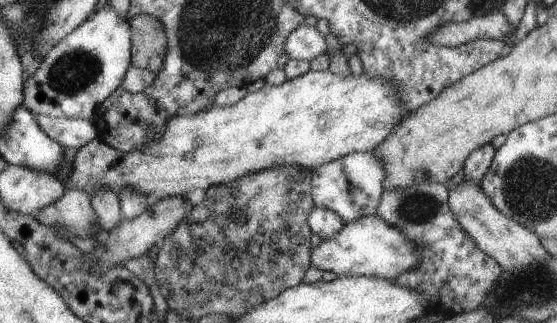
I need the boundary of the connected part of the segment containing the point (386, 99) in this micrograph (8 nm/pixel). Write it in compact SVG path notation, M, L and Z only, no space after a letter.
M328 69L312 71L293 79L286 79L282 84L265 84L255 92L248 92L238 102L198 110L193 116L174 116L166 123L166 130L160 140L152 140L140 150L121 153L104 144L98 137L78 148L73 161L70 177L63 188L82 190L86 196L98 186L106 186L112 192L122 188L136 190L144 196L155 196L157 200L172 196L184 196L190 190L206 190L215 184L232 182L246 174L266 170L273 166L296 165L313 171L327 162L342 158L351 152L370 152L390 134L392 126L402 120L398 92L394 82L384 78L368 78L360 75L331 73Z

